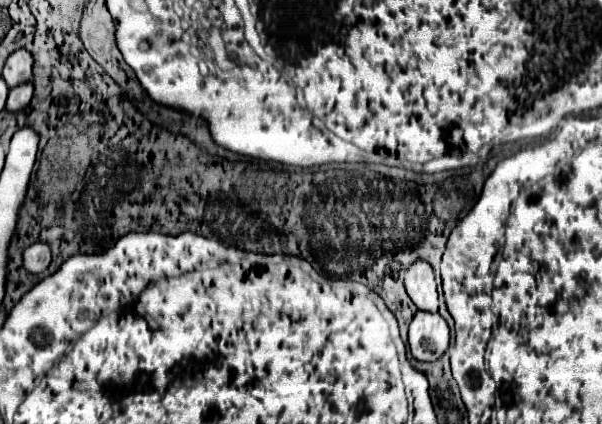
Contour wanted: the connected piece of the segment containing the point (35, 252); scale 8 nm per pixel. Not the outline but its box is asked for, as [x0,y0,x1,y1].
[23,244,51,274]

